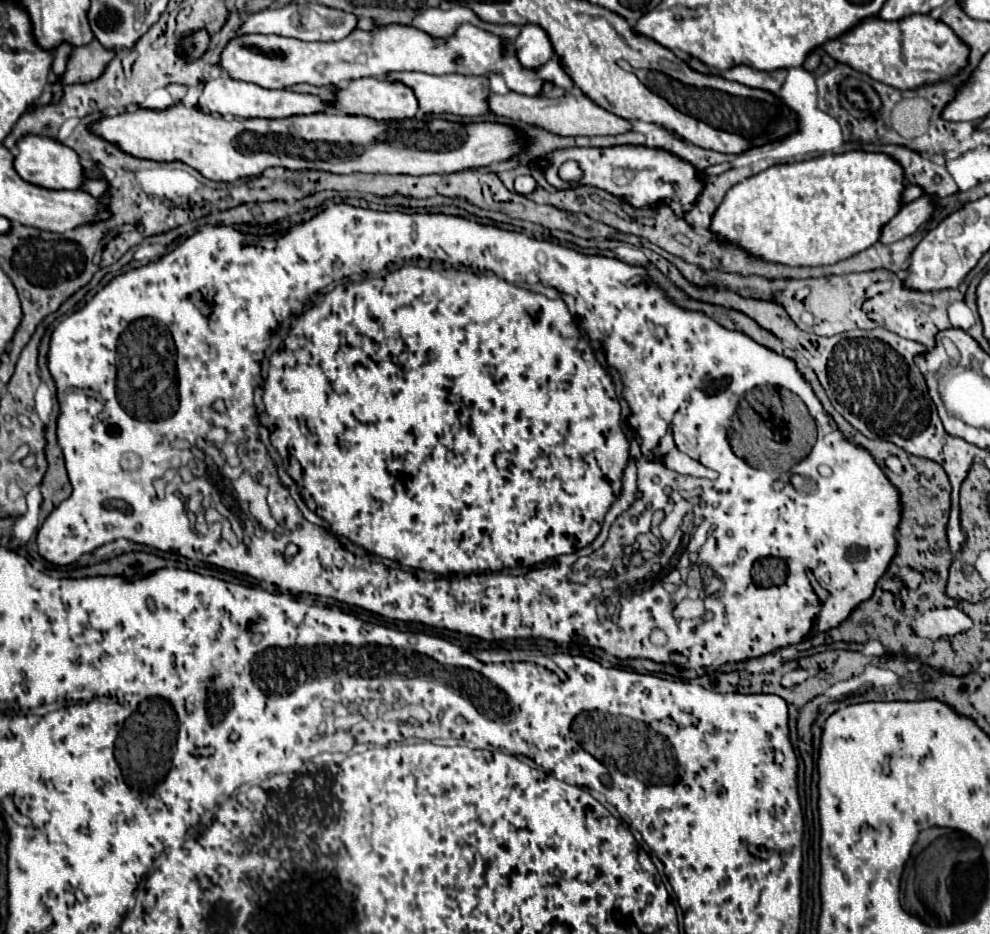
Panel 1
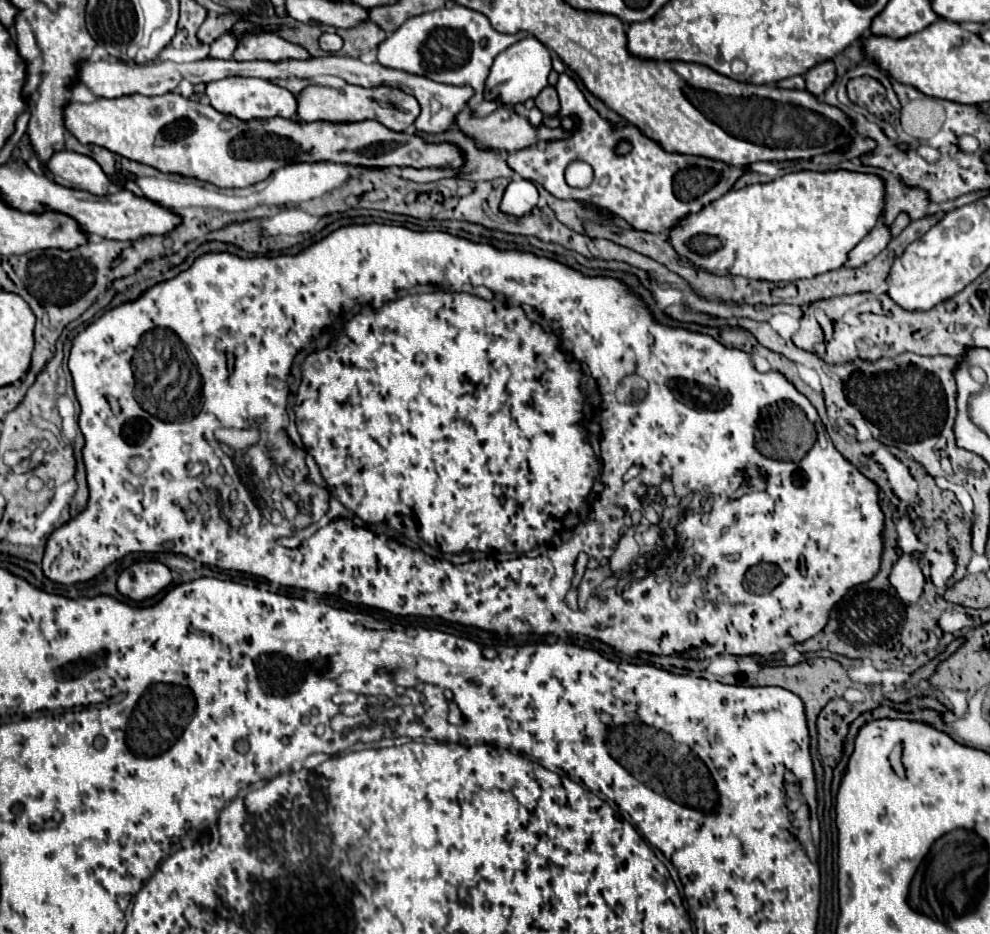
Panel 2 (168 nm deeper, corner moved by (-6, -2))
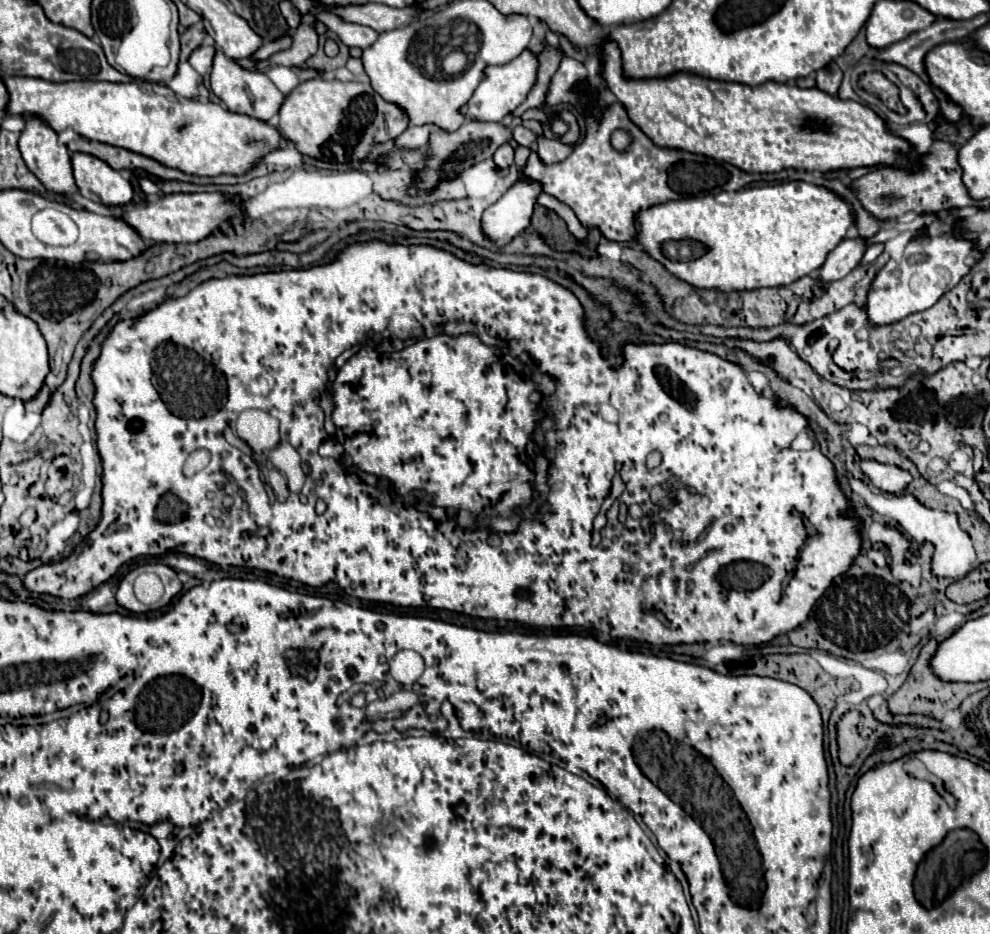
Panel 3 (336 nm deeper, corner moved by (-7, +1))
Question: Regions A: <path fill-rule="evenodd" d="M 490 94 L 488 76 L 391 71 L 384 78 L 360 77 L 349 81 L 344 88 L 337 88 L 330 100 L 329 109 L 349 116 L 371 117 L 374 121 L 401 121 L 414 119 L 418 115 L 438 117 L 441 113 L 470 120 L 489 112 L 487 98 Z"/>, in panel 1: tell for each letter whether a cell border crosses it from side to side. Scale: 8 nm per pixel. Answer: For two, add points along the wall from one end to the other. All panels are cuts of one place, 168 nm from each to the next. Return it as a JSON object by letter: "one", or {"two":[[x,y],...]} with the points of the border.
{"A":{"two":[[383,79],[404,84],[413,93],[419,114]]}}

